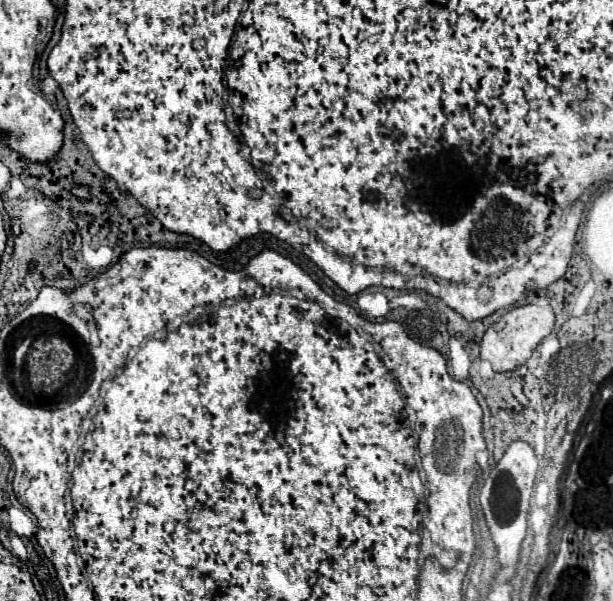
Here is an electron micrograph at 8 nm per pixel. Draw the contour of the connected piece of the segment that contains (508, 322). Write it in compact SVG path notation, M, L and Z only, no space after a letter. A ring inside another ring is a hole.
M520 305L510 309L506 315L502 315L490 329L484 333L480 341L480 355L484 361L490 361L494 371L514 371L516 367L524 365L532 351L538 347L538 343L552 331L554 327L554 311L550 305Z

